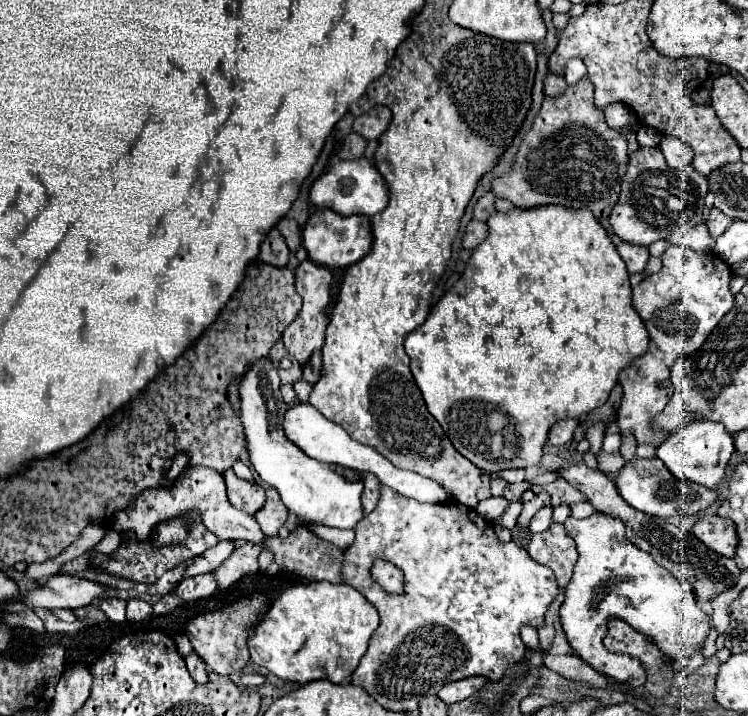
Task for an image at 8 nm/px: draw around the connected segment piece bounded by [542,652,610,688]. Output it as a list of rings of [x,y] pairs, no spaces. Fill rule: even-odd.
[[[544,654],[544,664],[558,672],[560,676],[566,678],[576,678],[576,680],[584,680],[588,684],[592,684],[594,688],[608,688],[610,680],[604,674],[598,674],[592,666],[588,666],[586,662],[582,662],[582,658],[578,656],[554,656],[554,654]]]

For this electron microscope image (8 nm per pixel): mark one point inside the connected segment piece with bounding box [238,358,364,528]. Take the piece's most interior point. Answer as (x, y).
(314, 492)

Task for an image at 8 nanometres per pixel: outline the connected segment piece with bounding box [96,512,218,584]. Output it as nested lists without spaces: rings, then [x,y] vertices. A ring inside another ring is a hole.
[[[184,512],[184,514],[178,514],[178,516],[184,516],[190,520],[190,534],[186,540],[182,542],[174,542],[170,546],[160,546],[160,548],[152,548],[152,542],[154,542],[154,530],[150,534],[150,538],[146,542],[138,542],[136,538],[136,532],[134,530],[128,530],[128,532],[122,532],[122,542],[120,546],[110,554],[110,560],[102,562],[102,564],[96,564],[98,570],[106,572],[106,574],[112,574],[112,576],[122,576],[122,578],[128,578],[132,582],[140,582],[140,584],[156,584],[156,580],[176,568],[178,564],[184,564],[186,560],[202,554],[204,550],[212,548],[214,544],[218,544],[218,538],[202,524],[198,512]]]

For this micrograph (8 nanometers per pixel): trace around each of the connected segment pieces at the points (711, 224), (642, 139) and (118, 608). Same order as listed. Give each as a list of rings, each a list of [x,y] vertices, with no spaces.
[[[712,208],[710,212],[710,218],[706,220],[706,226],[708,226],[708,232],[712,238],[718,238],[720,234],[724,234],[726,226],[732,222],[732,218],[726,218],[726,214],[722,214],[718,208]]]
[[[642,126],[642,128],[638,130],[636,138],[638,138],[638,144],[640,144],[640,148],[654,148],[654,146],[660,142],[662,134],[658,134],[658,132],[654,132],[654,130],[650,130],[650,128]]]
[[[102,598],[98,608],[112,620],[114,624],[122,624],[126,620],[126,600],[124,598]]]

